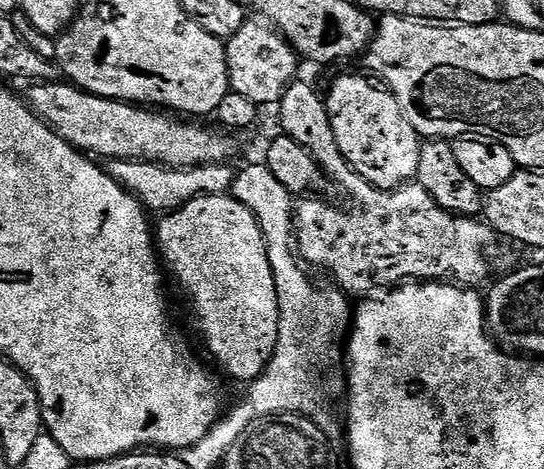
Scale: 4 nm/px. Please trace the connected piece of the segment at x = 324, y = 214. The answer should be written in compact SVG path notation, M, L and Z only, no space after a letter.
M297 81L291 83L278 104L280 110L280 128L298 145L302 145L318 161L321 168L333 184L336 183L356 202L360 211L339 211L336 207L327 207L323 198L308 197L294 211L294 243L298 255L305 264L313 263L324 271L329 271L336 278L335 286L349 296L368 297L375 287L392 289L405 281L447 281L461 287L479 288L495 271L503 272L508 263L508 247L499 233L483 218L470 215L453 215L451 211L442 209L430 193L418 181L405 183L394 191L383 191L365 181L358 172L348 164L342 149L338 149L338 141L334 137L334 129L330 125L328 105L323 94L320 95L308 83Z

